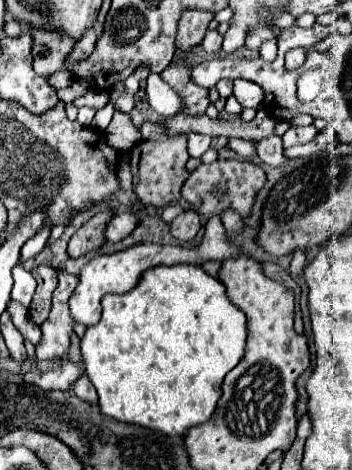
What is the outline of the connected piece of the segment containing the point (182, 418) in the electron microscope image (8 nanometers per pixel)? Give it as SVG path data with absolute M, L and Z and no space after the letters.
M157 265L151 267L151 271L145 271L139 285L123 295L117 293L109 293L101 299L103 305L103 317L95 327L87 327L87 333L81 339L81 353L85 359L85 373L91 379L91 383L95 385L97 393L99 393L99 407L105 415L117 419L117 421L125 421L125 423L135 423L135 425L143 425L147 429L159 431L163 435L171 435L171 437L181 437L185 435L185 431L189 427L207 423L207 419L211 419L217 401L221 397L221 383L225 379L225 375L241 361L243 351L245 351L245 343L247 343L247 317L243 315L243 311L239 307L235 307L225 293L225 287L221 285L221 281L213 279L211 275L207 275L199 265Z

